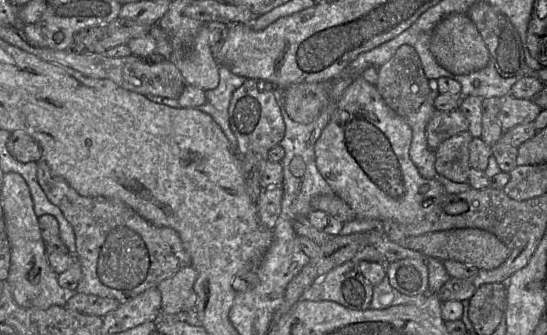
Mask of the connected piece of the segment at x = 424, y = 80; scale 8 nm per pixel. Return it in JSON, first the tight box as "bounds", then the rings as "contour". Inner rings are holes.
{"bounds":[374,45,430,117],"contour":[[[409,45],[398,47],[390,59],[378,68],[374,86],[386,105],[401,117],[416,111],[430,93],[429,79],[424,74],[416,51]]]}

